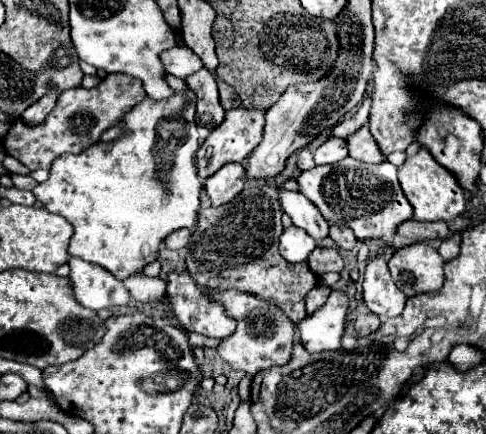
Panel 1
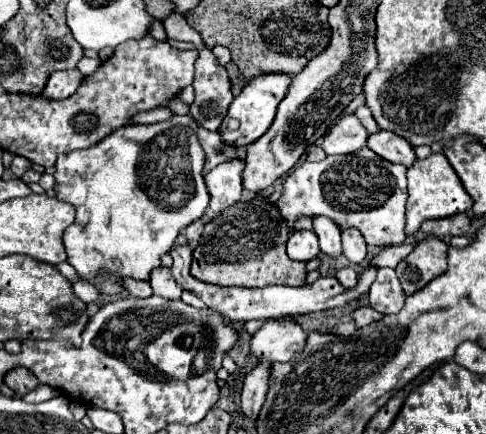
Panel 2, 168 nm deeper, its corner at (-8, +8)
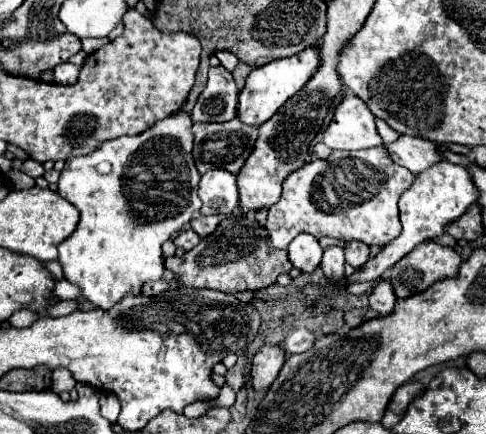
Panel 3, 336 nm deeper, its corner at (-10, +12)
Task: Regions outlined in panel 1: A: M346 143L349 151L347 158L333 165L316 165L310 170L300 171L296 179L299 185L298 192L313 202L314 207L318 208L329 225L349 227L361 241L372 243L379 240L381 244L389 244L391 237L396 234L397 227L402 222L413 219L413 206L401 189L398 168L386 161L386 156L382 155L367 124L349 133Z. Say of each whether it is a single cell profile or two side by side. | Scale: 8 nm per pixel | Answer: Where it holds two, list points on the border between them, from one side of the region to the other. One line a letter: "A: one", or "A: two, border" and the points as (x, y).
A: two, border (349, 156), (369, 163), (385, 161)

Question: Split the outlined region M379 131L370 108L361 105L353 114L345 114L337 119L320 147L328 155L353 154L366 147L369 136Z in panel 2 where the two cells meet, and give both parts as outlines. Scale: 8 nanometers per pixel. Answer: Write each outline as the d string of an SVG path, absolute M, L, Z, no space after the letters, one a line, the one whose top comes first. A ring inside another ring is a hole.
M361 105L361 107L357 108L354 113L355 116L359 118L359 121L364 124L364 128L370 132L370 135L379 133L380 129L377 121L373 118L372 112L370 112L370 108L368 106Z
M353 114L342 115L324 136L320 147L328 155L347 155L360 152L368 144L370 132Z

